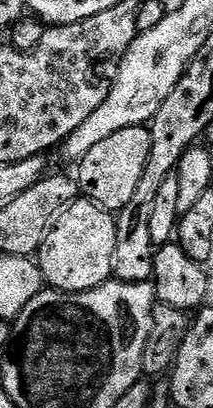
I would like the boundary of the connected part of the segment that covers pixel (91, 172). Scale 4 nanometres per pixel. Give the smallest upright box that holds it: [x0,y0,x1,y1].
[76,127,151,212]

